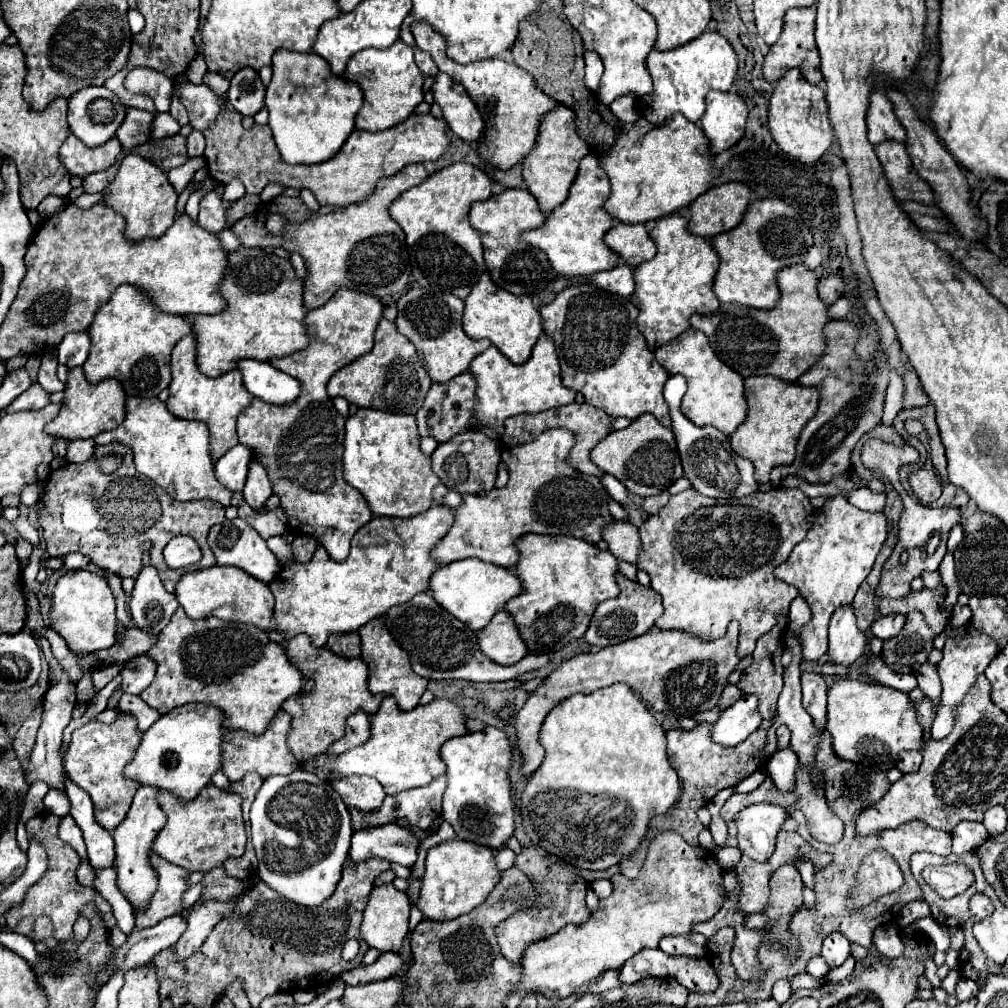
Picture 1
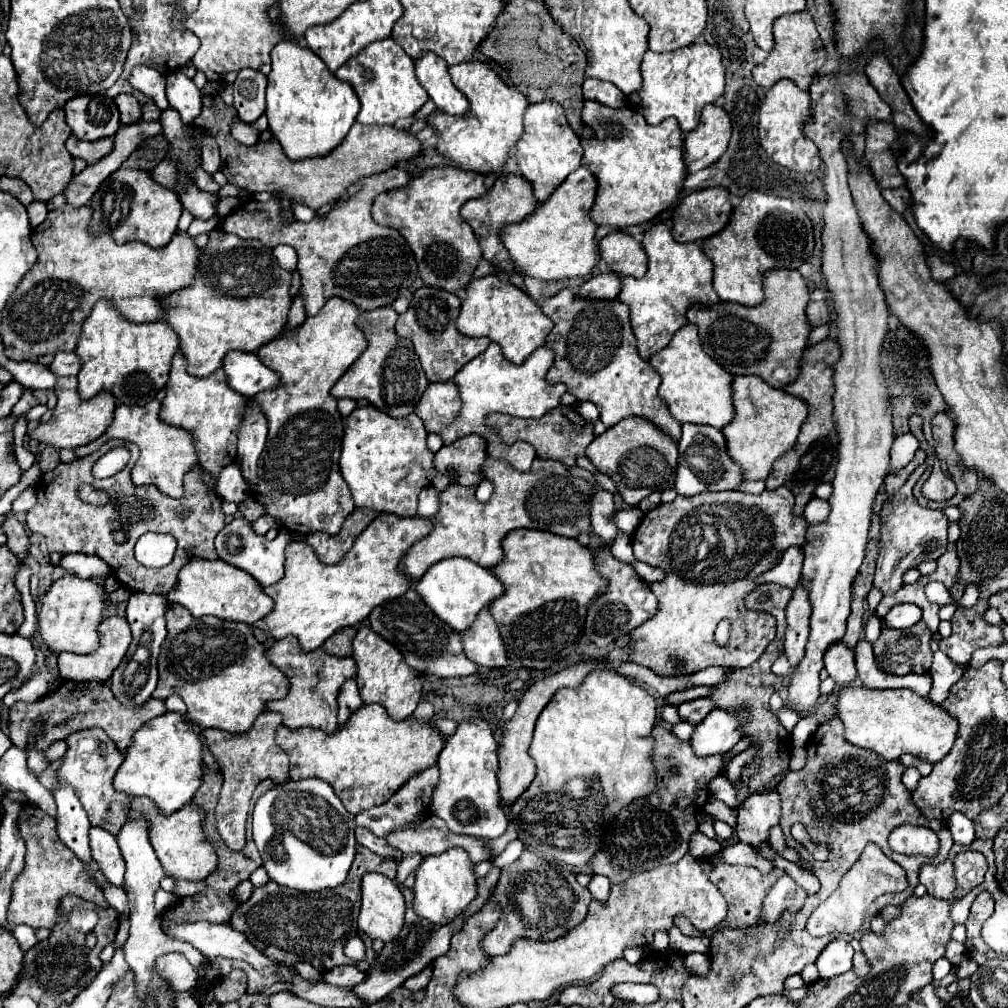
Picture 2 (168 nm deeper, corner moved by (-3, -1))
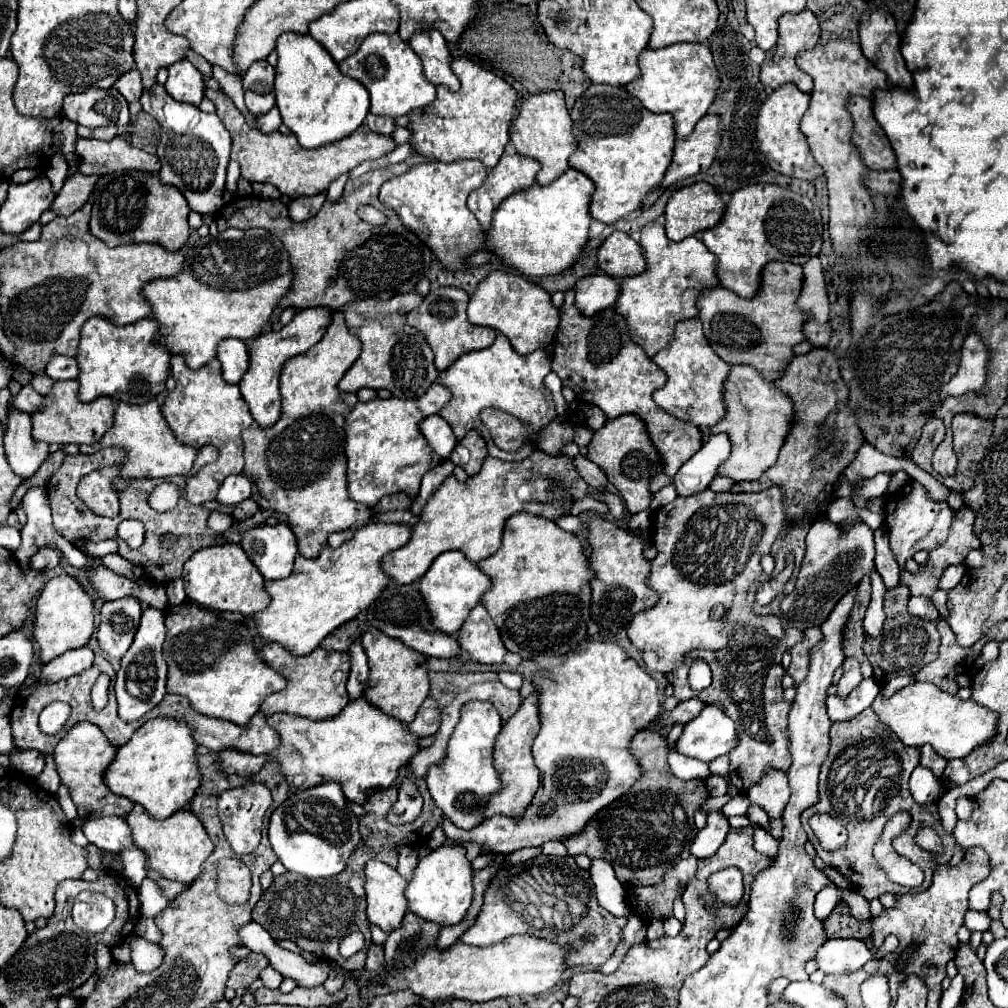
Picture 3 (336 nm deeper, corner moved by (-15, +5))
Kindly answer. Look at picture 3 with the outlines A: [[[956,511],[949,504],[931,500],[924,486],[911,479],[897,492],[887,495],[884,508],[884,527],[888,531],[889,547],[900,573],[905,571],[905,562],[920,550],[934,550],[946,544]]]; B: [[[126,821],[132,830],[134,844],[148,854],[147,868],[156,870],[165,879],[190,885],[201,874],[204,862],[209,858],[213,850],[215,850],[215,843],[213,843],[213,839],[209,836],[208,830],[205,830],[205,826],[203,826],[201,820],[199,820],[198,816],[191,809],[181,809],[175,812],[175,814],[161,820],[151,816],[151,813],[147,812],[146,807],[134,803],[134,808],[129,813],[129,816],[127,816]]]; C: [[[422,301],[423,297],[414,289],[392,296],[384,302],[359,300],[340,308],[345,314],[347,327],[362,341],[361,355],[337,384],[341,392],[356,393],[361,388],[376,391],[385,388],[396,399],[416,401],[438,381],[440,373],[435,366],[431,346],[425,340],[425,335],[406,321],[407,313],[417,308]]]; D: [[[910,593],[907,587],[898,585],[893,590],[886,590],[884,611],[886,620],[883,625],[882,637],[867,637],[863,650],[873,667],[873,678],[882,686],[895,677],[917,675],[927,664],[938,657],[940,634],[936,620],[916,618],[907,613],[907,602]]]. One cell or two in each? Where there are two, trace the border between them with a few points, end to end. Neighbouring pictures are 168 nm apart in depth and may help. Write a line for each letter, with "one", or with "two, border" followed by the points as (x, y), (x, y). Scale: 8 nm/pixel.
A: one
B: one
C: one
D: one

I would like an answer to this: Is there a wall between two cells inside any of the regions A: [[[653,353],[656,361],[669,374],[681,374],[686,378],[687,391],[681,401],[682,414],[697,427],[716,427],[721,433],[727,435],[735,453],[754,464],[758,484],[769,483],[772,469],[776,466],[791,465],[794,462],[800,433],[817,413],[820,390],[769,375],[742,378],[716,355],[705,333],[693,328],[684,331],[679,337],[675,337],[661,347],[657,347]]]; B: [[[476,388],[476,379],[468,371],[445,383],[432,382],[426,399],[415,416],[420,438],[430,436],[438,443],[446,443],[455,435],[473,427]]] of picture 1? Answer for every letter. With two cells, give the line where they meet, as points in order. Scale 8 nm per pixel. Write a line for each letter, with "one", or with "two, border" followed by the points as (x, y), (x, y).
A: two, border (745, 378), (742, 383), (747, 402), (747, 413), (745, 419), (733, 431), (730, 437)
B: one

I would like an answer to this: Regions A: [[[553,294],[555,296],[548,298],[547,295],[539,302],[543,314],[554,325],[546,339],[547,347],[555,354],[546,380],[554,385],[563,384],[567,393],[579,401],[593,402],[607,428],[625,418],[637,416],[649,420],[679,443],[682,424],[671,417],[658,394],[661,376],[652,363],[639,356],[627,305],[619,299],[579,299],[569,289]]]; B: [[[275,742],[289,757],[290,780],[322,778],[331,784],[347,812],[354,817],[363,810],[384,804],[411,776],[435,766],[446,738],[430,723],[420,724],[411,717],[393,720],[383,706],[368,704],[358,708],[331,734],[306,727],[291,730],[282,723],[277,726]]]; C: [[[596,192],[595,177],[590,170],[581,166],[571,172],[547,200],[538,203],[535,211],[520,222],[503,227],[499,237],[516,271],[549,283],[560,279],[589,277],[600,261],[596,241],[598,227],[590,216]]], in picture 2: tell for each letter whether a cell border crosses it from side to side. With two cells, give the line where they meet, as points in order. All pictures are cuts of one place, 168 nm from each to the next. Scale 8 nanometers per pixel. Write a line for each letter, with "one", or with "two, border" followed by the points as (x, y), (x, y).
A: one
B: one
C: one

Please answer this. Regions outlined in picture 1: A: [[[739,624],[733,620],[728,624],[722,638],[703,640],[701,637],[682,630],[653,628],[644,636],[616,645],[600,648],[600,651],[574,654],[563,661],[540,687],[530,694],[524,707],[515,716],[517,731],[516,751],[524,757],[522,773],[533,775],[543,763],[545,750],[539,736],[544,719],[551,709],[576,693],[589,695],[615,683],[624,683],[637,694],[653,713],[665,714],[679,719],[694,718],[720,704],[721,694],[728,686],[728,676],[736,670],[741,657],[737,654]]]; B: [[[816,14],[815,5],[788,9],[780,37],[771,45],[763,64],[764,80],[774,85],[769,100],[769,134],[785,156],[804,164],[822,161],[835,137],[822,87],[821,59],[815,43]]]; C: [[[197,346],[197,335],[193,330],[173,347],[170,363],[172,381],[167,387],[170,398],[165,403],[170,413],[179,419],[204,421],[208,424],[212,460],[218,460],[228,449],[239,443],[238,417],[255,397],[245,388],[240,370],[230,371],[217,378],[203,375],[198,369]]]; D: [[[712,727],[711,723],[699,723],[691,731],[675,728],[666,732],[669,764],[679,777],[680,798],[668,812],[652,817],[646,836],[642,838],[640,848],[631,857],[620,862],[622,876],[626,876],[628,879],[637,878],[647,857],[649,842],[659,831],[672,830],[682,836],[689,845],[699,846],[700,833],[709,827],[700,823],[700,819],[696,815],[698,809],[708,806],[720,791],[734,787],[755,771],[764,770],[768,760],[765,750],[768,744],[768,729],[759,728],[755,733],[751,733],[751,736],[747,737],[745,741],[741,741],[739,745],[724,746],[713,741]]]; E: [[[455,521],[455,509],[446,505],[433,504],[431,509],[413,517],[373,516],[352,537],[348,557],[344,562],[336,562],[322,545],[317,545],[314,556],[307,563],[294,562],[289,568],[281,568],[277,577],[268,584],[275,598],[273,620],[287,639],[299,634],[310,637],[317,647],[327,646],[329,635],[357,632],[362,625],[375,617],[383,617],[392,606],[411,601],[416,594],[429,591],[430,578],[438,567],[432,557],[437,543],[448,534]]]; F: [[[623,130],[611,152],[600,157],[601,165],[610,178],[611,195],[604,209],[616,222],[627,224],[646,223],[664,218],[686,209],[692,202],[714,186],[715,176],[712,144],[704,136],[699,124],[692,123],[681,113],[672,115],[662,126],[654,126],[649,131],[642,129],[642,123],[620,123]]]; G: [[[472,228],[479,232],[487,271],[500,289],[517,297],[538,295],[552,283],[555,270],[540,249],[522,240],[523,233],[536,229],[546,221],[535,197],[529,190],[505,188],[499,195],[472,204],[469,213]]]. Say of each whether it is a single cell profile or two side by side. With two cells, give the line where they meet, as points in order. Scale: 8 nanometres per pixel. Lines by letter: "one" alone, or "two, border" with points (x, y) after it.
A: one
B: two, border (774, 85), (790, 68), (797, 67), (809, 82), (821, 86)
C: one
D: one
E: one
F: one
G: one

